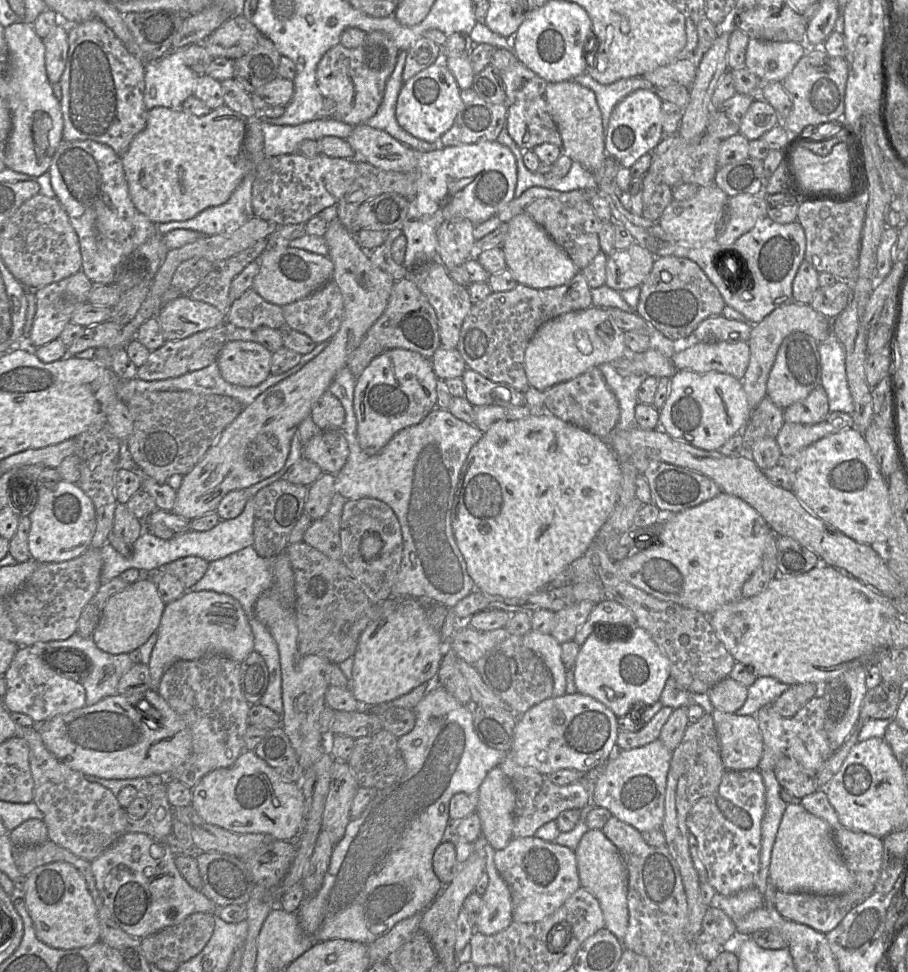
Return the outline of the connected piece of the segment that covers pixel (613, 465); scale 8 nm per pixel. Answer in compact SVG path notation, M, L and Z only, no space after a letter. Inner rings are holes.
M547 412L532 413L518 420L495 421L471 448L461 468L459 500L453 520L454 537L464 557L467 572L475 583L475 590L503 598L519 598L551 586L552 582L556 581L575 560L585 554L599 530L612 514L619 500L621 484L620 461L604 439L600 439L588 431Z

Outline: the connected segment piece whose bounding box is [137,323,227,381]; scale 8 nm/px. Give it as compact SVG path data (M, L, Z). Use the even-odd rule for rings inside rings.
M225 323L197 332L181 340L165 341L160 348L151 351L147 361L137 368L137 378L145 381L165 380L205 368L211 363L216 362L226 342Z

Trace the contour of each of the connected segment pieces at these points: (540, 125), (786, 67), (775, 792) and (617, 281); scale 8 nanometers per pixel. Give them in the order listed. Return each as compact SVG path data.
M544 96L526 98L508 105L506 129L521 150L533 150L542 143L563 147L560 132L549 112Z
M749 37L745 67L762 82L782 82L807 51L806 42L777 42Z
M759 770L766 788L766 810L761 825L761 851L759 871L754 879L754 887L764 895L767 890L772 849L787 804L780 797L782 786L774 771Z
M639 244L608 256L606 285L617 291L641 286L651 273L656 260L649 250Z

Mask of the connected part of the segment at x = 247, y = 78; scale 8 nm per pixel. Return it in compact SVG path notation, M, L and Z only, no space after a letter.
M261 33L256 46L246 55L234 59L233 79L247 92L279 77L281 54L273 42Z

